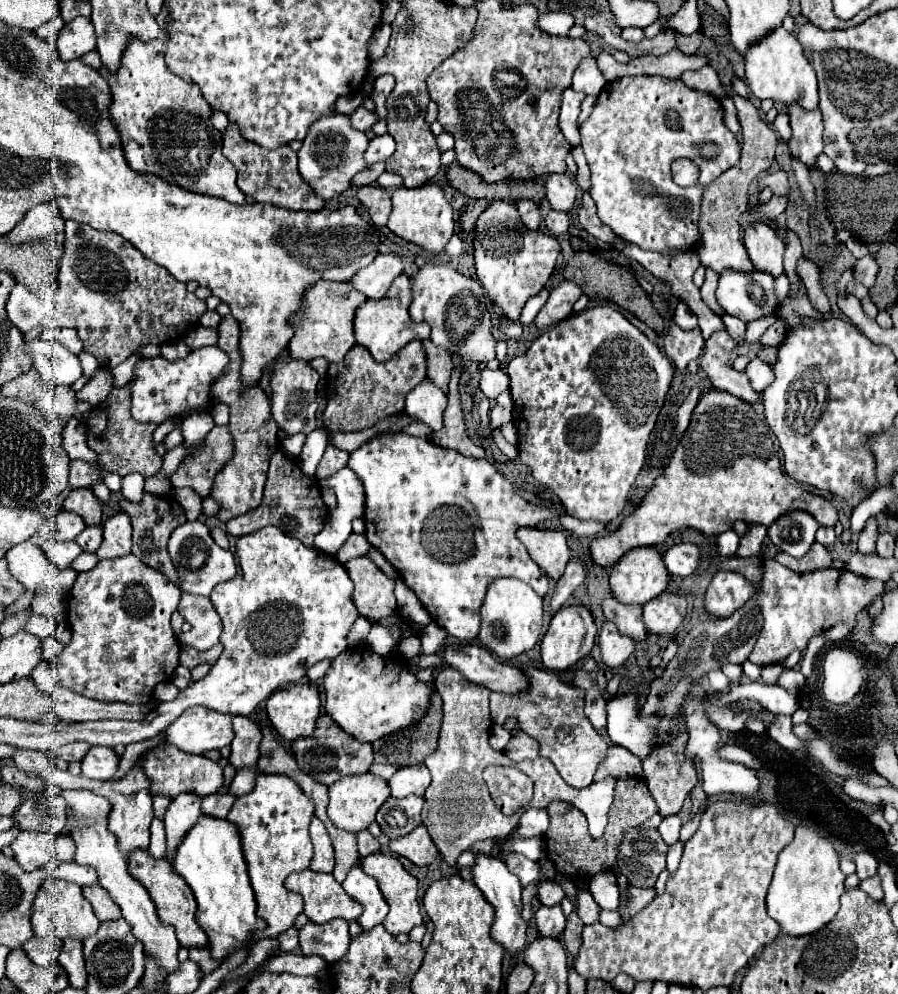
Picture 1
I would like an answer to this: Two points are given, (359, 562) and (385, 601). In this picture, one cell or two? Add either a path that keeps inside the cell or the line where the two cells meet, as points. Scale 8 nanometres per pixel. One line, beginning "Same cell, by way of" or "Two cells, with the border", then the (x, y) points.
Same cell, by way of (373, 581)

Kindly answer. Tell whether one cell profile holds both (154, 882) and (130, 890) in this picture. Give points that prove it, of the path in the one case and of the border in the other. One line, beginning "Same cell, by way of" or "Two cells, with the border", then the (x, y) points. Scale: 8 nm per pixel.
Two cells, with the border (127, 856), (128, 873), (146, 888), (162, 922)

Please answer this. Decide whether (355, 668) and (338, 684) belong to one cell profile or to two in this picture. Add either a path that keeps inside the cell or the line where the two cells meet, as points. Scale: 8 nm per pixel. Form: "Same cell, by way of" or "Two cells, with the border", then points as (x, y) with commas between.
Same cell, by way of (353, 683)

